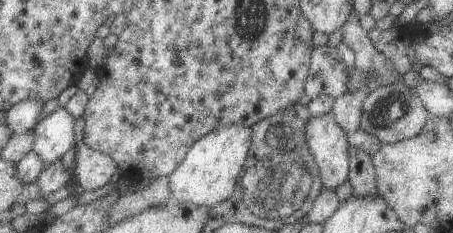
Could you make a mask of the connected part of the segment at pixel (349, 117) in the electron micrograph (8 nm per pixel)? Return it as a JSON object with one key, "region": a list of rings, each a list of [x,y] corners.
{"region":[[[362,85],[357,91],[347,92],[335,99],[331,111],[347,135],[354,134],[361,127],[363,102],[371,91],[372,86]]]}

